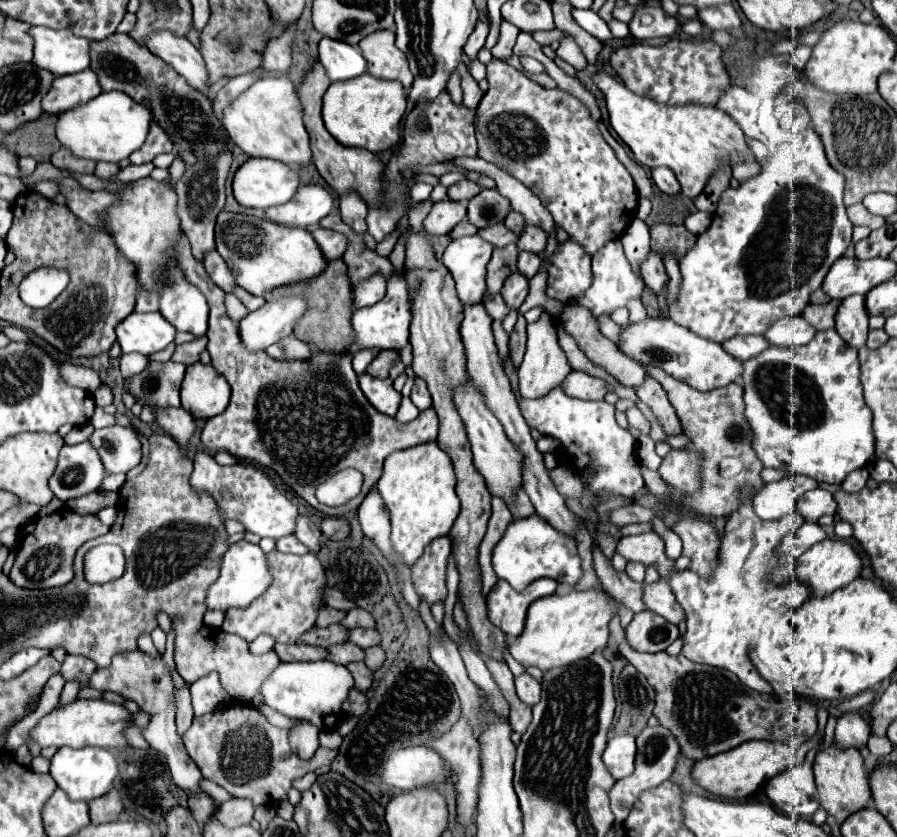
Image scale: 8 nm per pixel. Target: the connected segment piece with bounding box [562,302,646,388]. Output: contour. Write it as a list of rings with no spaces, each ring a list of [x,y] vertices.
[[[568,302],[568,304],[564,306],[564,312],[562,312],[562,324],[564,324],[564,328],[576,338],[578,346],[586,352],[586,356],[588,356],[594,364],[606,368],[620,384],[630,386],[630,388],[636,388],[638,384],[642,384],[642,380],[644,380],[644,376],[646,376],[646,372],[642,370],[642,366],[640,366],[638,362],[634,362],[634,360],[630,360],[614,342],[610,342],[608,338],[604,338],[604,336],[600,334],[594,316],[592,316],[586,308],[580,308],[578,304]]]

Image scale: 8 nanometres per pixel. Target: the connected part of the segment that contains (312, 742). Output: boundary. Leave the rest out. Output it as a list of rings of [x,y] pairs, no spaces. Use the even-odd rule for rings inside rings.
[[[302,722],[290,730],[290,746],[302,760],[312,760],[318,750],[318,728],[310,722]]]

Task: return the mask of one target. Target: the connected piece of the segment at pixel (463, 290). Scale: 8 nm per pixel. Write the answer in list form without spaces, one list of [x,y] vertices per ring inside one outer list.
[[[462,236],[452,240],[444,250],[444,258],[448,258],[448,268],[456,282],[456,292],[462,304],[478,304],[482,302],[486,290],[486,264],[492,256],[494,246],[482,236]]]

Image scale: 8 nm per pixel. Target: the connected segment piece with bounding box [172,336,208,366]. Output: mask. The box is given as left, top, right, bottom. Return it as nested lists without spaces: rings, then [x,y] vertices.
[[[202,336],[202,338],[198,338],[198,340],[194,340],[194,342],[176,346],[176,350],[174,350],[174,354],[172,354],[172,360],[174,360],[174,362],[180,362],[180,364],[184,364],[184,366],[190,366],[190,364],[198,362],[198,356],[200,356],[200,352],[206,348],[206,342],[208,342],[206,336]]]

